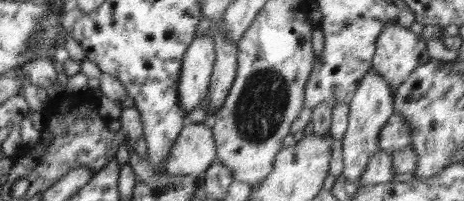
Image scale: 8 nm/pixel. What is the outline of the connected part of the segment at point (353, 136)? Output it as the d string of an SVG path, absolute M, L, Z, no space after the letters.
M370 69L365 77L361 79L350 100L347 130L338 144L343 155L341 174L348 181L358 181L370 158L380 151L379 135L392 114L394 114L393 91L381 75Z

